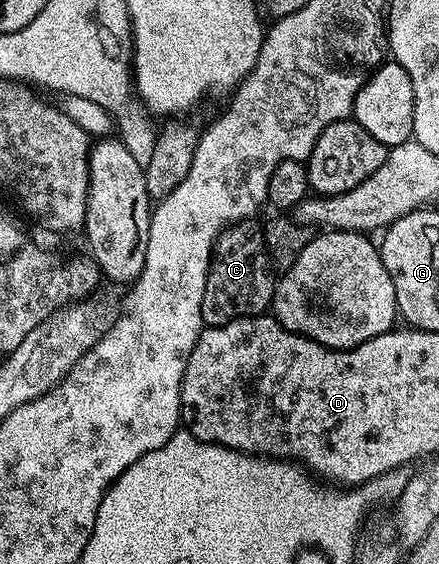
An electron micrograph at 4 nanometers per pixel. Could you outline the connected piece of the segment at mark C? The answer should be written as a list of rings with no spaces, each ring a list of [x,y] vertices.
[[[244,220],[219,233],[219,239],[211,250],[205,296],[201,300],[204,327],[224,326],[238,318],[254,318],[262,315],[266,306],[268,309],[272,305],[277,278],[267,255],[262,229],[255,224]]]

